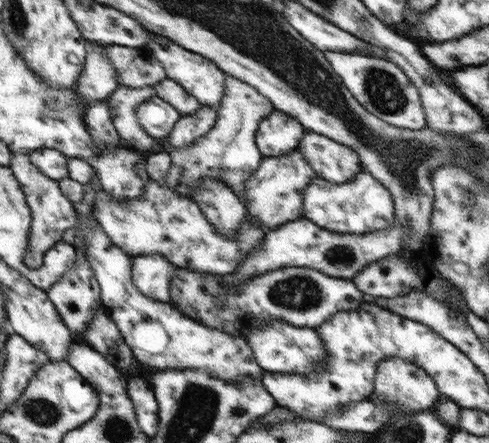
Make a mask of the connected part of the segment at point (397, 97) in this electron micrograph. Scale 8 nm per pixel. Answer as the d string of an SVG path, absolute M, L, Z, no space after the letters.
M331 50L325 53L327 53L326 61L342 79L343 86L369 113L395 128L419 130L425 125L426 119L423 117L426 117L426 114L418 89L409 83L409 78L405 77L399 66L383 57L367 56L361 52L349 54Z

